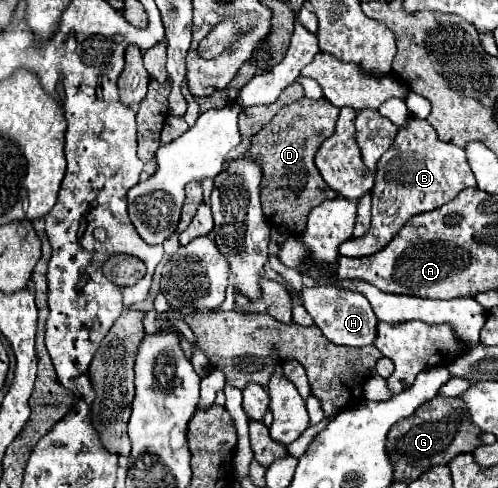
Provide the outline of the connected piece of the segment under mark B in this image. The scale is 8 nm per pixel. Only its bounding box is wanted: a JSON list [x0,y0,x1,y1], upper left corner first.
[340,118,476,255]

